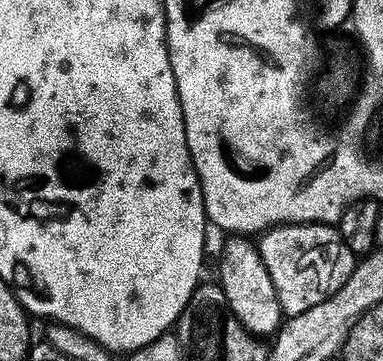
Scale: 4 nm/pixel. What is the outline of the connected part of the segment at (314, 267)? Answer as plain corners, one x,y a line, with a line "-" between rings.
277,225
259,238
258,246
274,287
277,288
281,307
288,317
302,315
313,307
318,307
318,303
326,303
326,299
338,295
358,264
358,257
343,242
339,228
330,225

